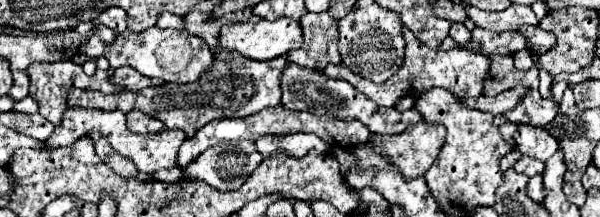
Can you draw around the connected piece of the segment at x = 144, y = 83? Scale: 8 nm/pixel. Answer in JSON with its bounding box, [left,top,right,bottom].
[110,67,163,91]

